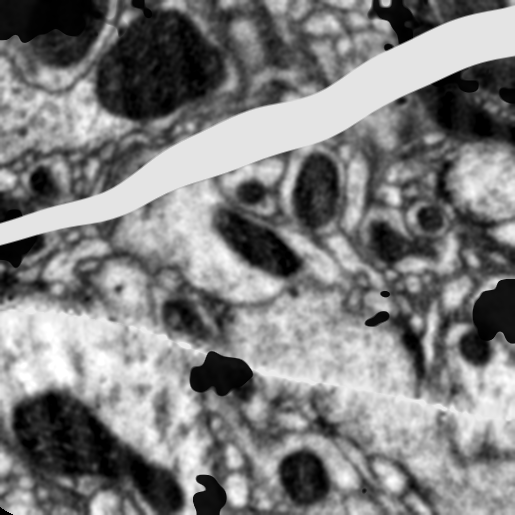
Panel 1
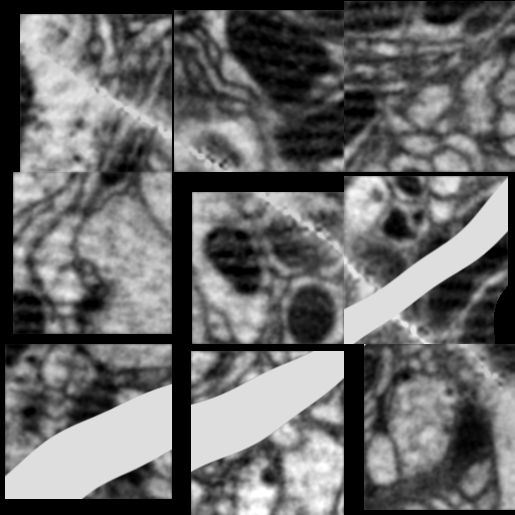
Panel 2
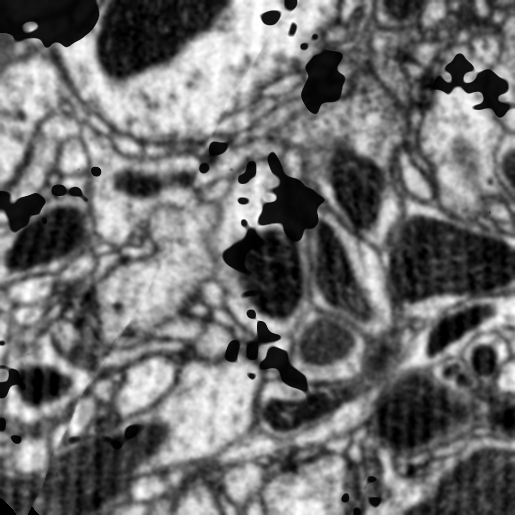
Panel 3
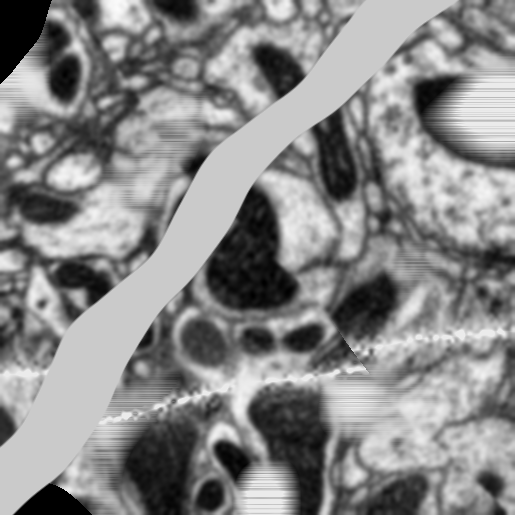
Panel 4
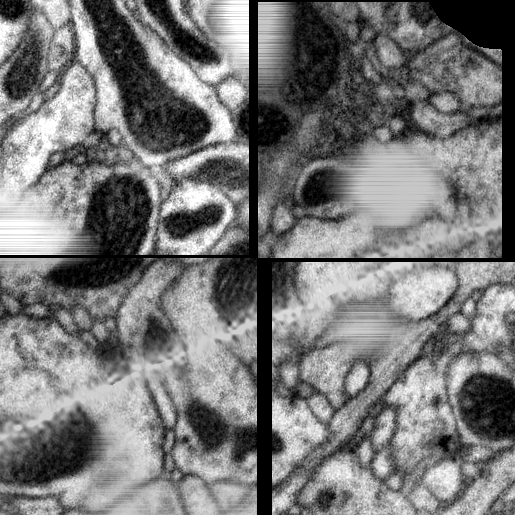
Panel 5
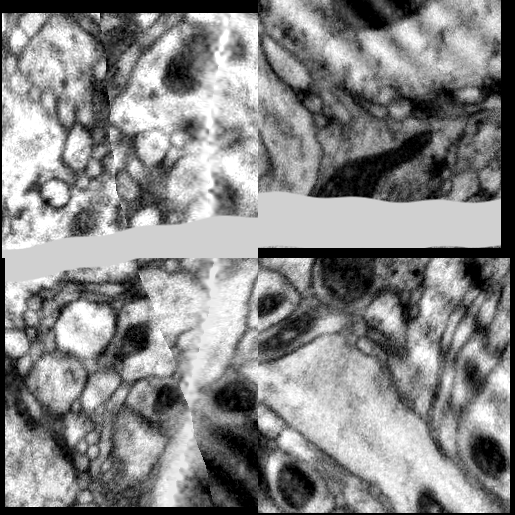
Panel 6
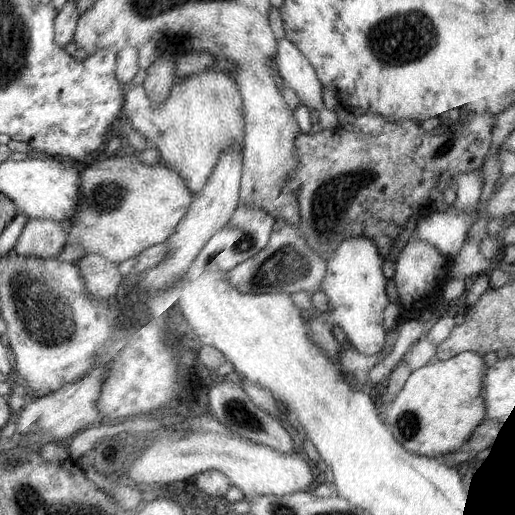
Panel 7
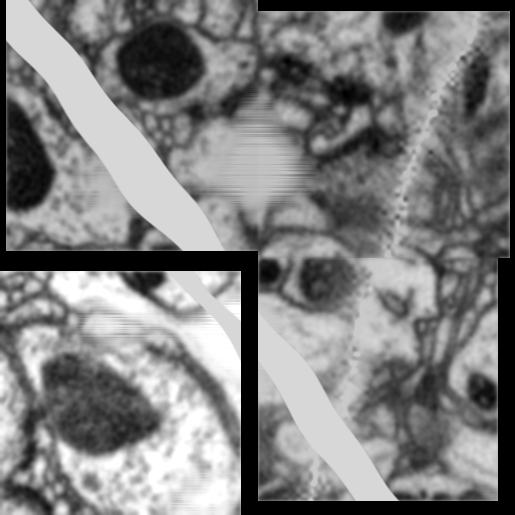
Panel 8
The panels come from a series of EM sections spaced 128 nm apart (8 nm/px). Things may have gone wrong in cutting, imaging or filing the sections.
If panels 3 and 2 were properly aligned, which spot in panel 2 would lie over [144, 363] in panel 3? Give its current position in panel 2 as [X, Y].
[239, 474]

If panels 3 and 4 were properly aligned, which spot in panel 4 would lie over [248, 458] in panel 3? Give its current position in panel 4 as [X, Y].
[15, 263]

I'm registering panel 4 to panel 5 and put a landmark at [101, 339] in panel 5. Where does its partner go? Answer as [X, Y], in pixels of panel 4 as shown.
[386, 202]

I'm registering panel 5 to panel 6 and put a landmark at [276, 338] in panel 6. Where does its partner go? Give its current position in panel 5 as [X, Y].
[197, 175]

